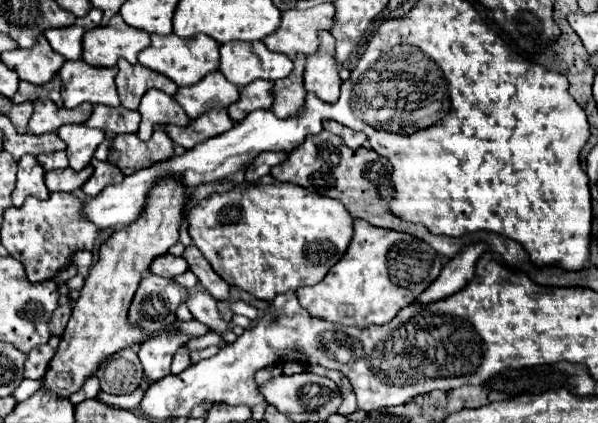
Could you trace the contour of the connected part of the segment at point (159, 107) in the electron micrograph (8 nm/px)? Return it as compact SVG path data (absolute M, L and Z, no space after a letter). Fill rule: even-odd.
M149 89L145 93L139 105L139 113L141 113L141 127L137 135L143 141L151 137L155 125L169 125L169 123L187 125L191 121L187 113L181 109L181 105L171 95L157 91L157 89Z

